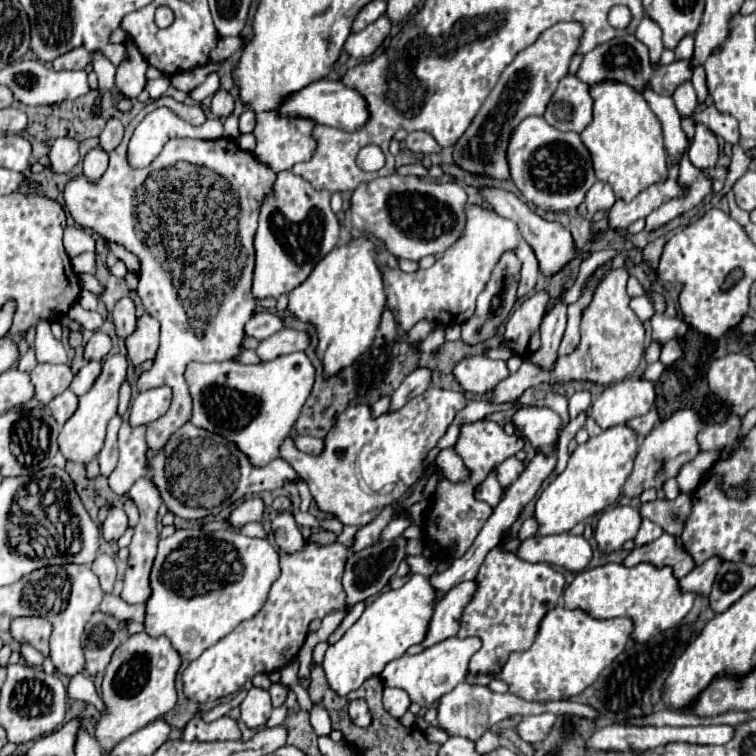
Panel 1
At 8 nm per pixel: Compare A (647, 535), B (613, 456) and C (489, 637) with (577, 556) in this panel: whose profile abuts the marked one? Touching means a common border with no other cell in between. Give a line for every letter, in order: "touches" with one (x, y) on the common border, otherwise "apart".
A: apart
B: touches (553, 534)
C: touches (537, 562)

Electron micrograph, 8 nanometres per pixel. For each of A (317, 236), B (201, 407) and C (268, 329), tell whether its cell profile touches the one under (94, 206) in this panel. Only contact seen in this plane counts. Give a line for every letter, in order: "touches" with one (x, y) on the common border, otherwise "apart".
A: touches (253, 238)
B: touches (187, 382)
C: touches (246, 323)

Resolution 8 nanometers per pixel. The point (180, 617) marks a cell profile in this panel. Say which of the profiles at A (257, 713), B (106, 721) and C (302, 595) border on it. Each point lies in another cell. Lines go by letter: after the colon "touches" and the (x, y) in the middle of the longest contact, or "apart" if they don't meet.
A: apart
B: touches (168, 640)
C: touches (249, 618)

